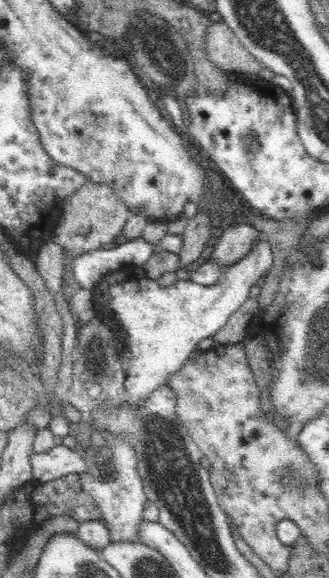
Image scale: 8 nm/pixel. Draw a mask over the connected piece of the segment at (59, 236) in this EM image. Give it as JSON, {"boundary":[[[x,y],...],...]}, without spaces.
{"boundary":[[[86,181],[70,198],[64,200],[61,208],[62,212],[54,228],[52,240],[62,249],[66,249],[72,257],[101,249],[114,242],[118,235],[123,234],[131,215],[128,207],[105,182]]]}

